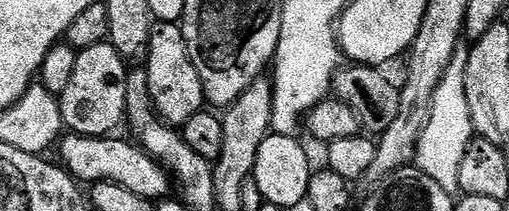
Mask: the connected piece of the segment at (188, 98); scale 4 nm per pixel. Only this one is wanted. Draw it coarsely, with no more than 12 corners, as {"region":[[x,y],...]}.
{"region":[[179,24],[148,36],[157,117],[182,127],[205,108]]}

